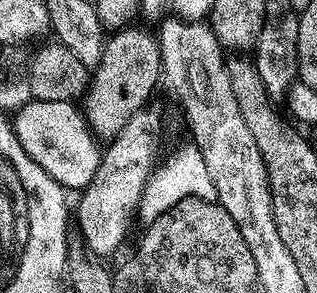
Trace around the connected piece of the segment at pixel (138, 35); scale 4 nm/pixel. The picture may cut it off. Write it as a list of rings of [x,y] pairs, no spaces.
[[[128,26],[106,37],[99,64],[89,76],[81,111],[87,126],[100,141],[110,142],[125,130],[125,124],[141,110],[155,92],[163,70],[159,41],[143,28]]]

